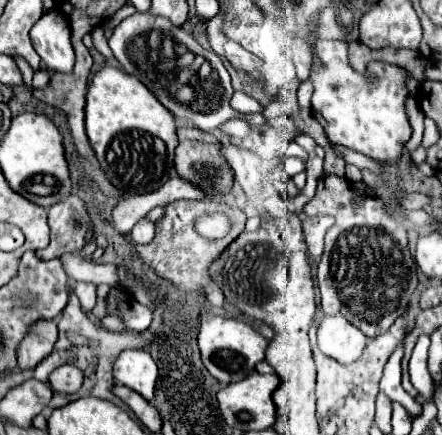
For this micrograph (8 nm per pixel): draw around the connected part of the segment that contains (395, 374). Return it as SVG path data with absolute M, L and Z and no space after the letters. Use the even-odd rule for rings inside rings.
M403 345L397 347L397 351L389 357L385 365L385 373L381 377L381 391L391 401L399 401L403 407L407 407L411 417L417 417L421 415L421 405L415 403L415 399L401 387L401 357L403 357Z

